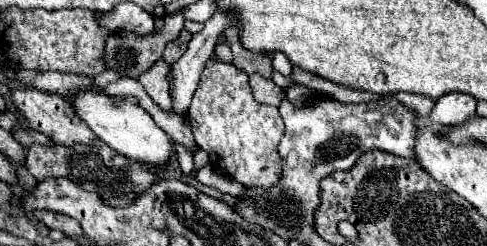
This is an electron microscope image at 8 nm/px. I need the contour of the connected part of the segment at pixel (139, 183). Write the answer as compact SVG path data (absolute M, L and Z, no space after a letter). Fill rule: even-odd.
M106 143L98 147L62 147L62 145L52 145L52 147L42 147L42 145L32 145L28 147L26 153L26 165L30 175L36 181L44 181L46 177L66 177L78 183L80 187L88 191L100 191L104 199L110 205L128 205L134 201L134 197L150 187L152 181L156 181L154 171L160 171L150 165L142 165L136 161L126 159L124 155L118 155L112 151Z

